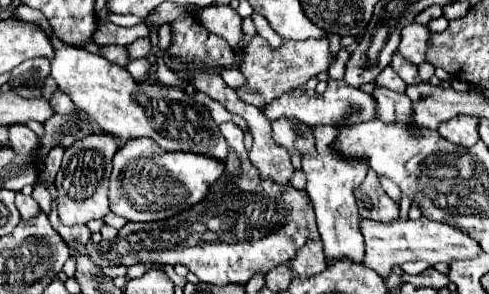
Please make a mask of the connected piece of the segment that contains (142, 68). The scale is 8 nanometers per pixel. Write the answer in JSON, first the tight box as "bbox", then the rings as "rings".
{"bbox":[126,59,150,81],"rings":[[[136,59],[136,61],[126,63],[126,71],[128,71],[132,77],[136,77],[136,81],[142,81],[142,79],[148,75],[148,69],[150,69],[150,65],[148,65],[148,61],[144,61],[144,59]]]}

